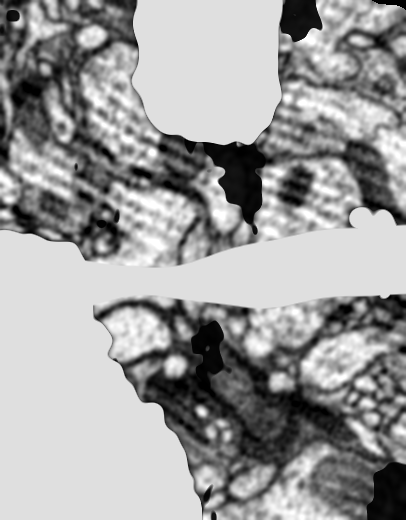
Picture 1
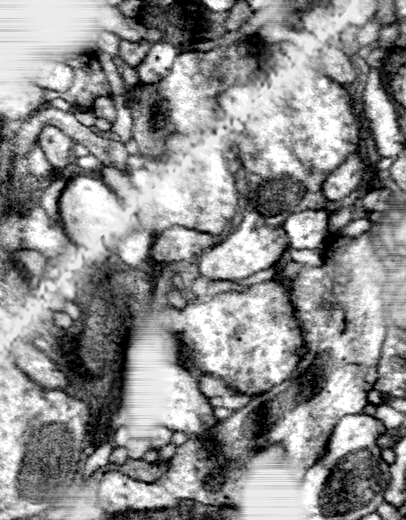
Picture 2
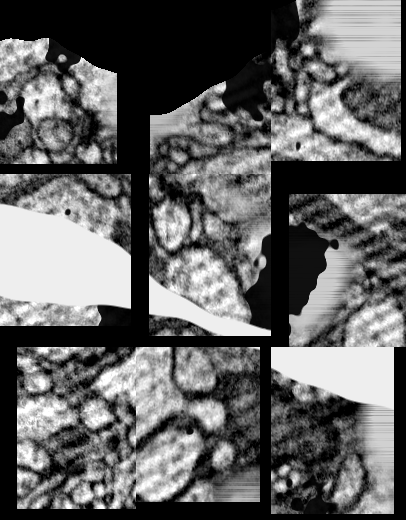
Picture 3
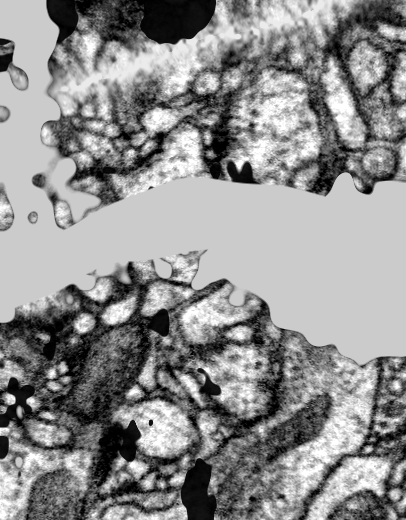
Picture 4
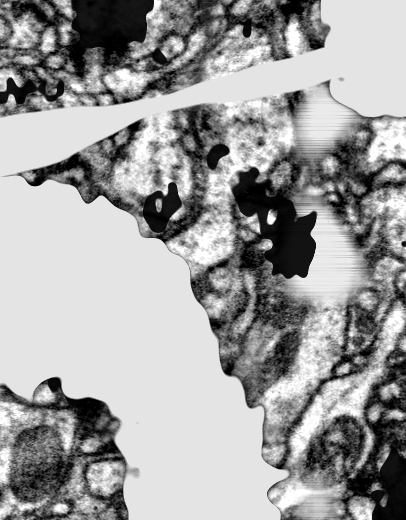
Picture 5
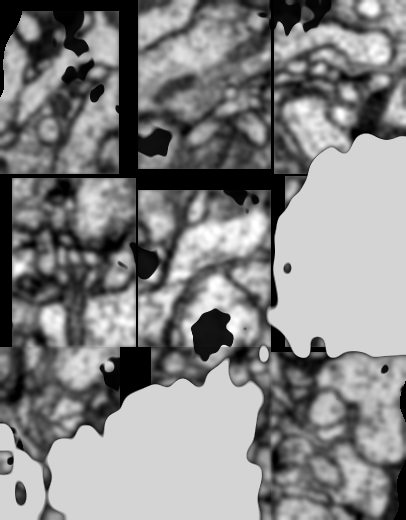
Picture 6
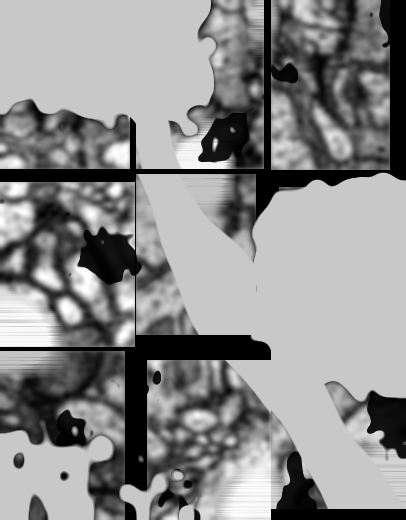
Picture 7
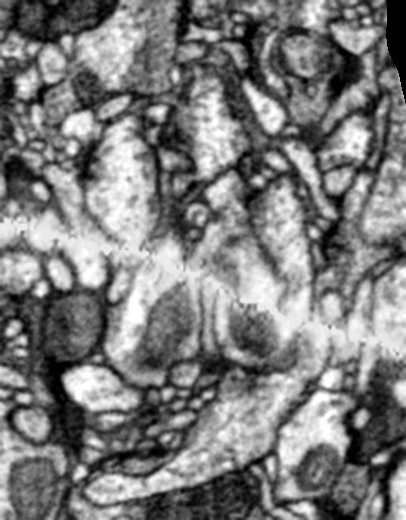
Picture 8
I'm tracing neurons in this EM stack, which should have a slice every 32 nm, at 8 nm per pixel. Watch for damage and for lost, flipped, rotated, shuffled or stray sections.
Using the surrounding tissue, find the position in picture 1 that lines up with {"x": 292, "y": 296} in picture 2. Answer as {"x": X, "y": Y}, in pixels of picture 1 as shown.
{"x": 284, "y": 162}

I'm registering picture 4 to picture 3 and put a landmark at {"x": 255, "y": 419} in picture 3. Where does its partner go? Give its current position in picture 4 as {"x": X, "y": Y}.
{"x": 105, "y": 351}

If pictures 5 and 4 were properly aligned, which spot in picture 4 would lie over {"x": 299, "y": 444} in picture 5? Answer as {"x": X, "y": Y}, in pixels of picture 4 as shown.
{"x": 317, "y": 508}

